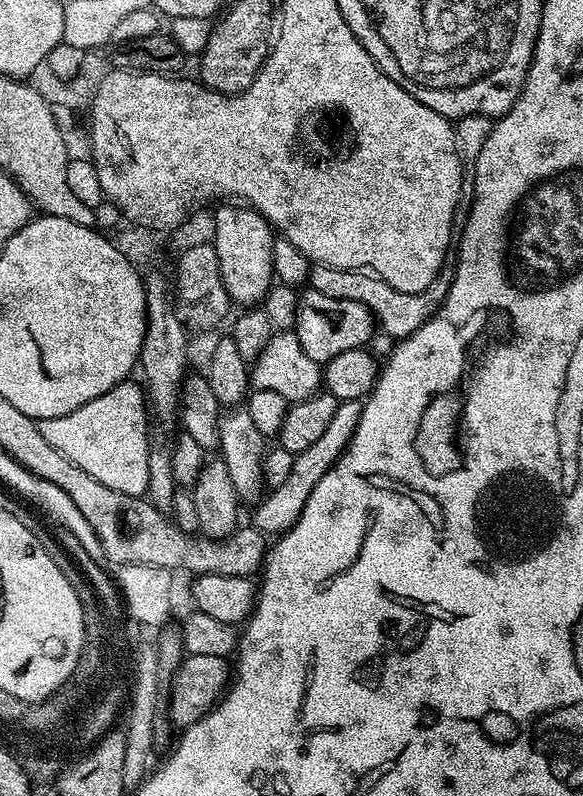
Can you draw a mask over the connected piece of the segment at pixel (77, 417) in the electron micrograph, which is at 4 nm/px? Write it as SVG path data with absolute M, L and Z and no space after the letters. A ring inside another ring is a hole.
M132 378L124 380L118 386L114 386L114 390L86 402L86 406L74 410L68 416L59 416L53 420L41 420L39 425L42 430L42 438L46 438L46 442L50 442L50 446L54 446L62 454L66 454L66 458L70 458L70 462L74 462L74 466L82 466L82 470L86 470L86 474L90 474L90 478L102 482L102 486L110 486L110 490L143 497L148 491L150 404L146 399L145 389L139 383L136 385L134 381L135 379Z

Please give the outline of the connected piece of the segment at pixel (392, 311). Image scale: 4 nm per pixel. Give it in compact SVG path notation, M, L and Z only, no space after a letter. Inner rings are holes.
M316 264L310 277L310 287L318 290L318 294L326 294L329 298L362 302L372 311L375 323L388 336L396 336L397 341L402 341L414 330L418 330L440 309L440 303L446 298L450 280L447 275L437 276L431 288L418 294L406 294L402 290L394 290L382 279L368 270L355 268L332 268L329 264Z

